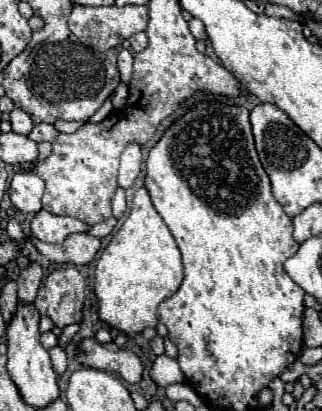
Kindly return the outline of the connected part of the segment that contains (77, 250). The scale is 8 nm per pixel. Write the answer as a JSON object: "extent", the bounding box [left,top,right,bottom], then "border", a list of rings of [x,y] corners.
{"extent":[30,234,100,264],"border":[[[70,234],[64,242],[60,244],[46,244],[36,238],[30,238],[34,246],[44,254],[50,262],[56,264],[90,264],[100,250],[100,240],[90,236],[90,234]]]}

